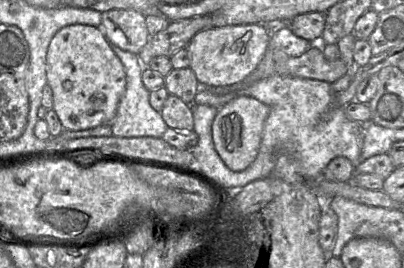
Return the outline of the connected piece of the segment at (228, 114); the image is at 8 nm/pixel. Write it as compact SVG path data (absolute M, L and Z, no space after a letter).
M239 96L217 111L212 123L212 140L218 155L230 170L243 171L256 159L269 112L266 104L249 96Z

